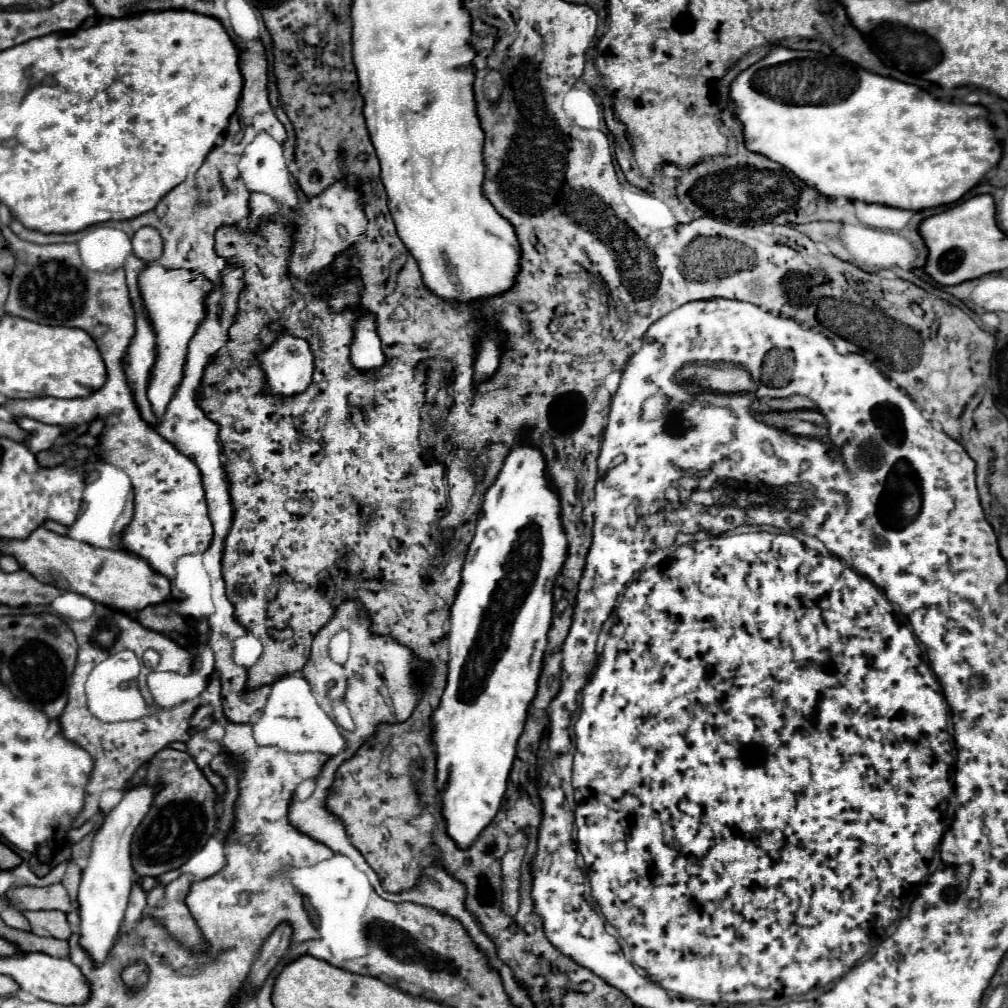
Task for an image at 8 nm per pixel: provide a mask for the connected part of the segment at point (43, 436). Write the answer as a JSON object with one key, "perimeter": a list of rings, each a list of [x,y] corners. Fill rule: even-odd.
{"perimeter":[[[18,418],[14,420],[22,430],[28,432],[28,448],[36,454],[36,452],[42,452],[42,450],[48,450],[54,440],[64,434],[64,428],[58,428],[58,426],[50,426],[50,424],[42,424],[42,422],[36,422],[32,418]]]}

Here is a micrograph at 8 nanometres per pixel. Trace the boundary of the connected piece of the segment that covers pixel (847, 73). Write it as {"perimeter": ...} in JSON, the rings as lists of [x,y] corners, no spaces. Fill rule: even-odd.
{"perimeter":[[[774,46],[762,60],[740,72],[732,84],[730,84],[730,98],[734,102],[734,118],[742,124],[744,132],[744,144],[750,152],[762,154],[772,162],[778,162],[786,170],[790,170],[796,178],[800,178],[804,184],[812,186],[818,194],[826,198],[848,198],[848,200],[860,200],[860,202],[874,202],[884,204],[892,208],[902,210],[924,210],[924,208],[936,208],[944,204],[952,204],[960,200],[968,190],[972,190],[988,170],[992,170],[1000,156],[1002,148],[998,140],[994,138],[994,130],[988,120],[988,110],[984,106],[972,106],[972,104],[954,104],[954,102],[942,102],[932,98],[922,88],[894,80],[884,78],[878,74],[872,74],[864,68],[858,68],[856,64],[848,60],[840,60],[838,56],[824,56],[820,52],[804,52],[804,50],[792,50],[784,46]]]}

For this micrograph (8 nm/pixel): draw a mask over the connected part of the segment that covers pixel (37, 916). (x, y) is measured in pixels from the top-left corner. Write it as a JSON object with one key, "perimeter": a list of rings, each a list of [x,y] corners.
{"perimeter":[[[24,910],[22,914],[28,918],[28,922],[32,926],[32,934],[54,936],[60,940],[70,938],[70,926],[66,922],[64,912],[30,912],[30,910]]]}

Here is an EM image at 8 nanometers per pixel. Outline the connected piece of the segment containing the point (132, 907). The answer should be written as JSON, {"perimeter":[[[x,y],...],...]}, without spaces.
{"perimeter":[[[134,882],[132,894],[130,894],[130,904],[128,904],[128,910],[124,916],[124,924],[138,922],[144,916],[144,908],[146,908],[146,892]]]}

